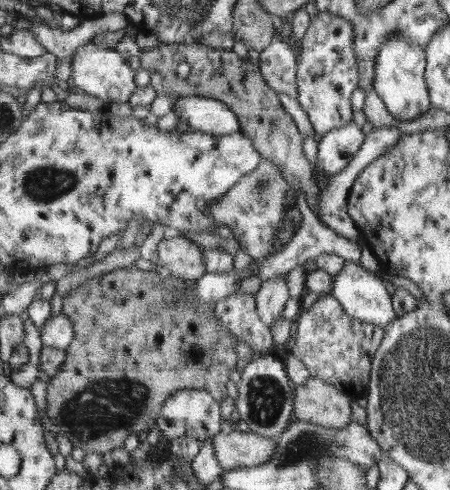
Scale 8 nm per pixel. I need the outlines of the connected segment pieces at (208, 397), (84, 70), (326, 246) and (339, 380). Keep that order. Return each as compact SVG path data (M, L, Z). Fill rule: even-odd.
M182 389L176 394L173 394L165 404L161 412L159 426L163 435L171 444L175 439L192 436L200 441L205 441L208 438L215 438L219 433L222 433L222 406L220 401L208 391L202 389Z
M93 42L79 47L72 63L72 77L76 86L88 95L111 104L132 100L134 92L138 90L136 72L137 70L128 64L127 58L123 54L116 52L116 50L110 50L110 48L102 48Z
M301 190L296 191L296 203L303 214L303 222L301 229L297 232L297 235L287 244L287 248L284 249L278 255L272 255L264 258L264 260L253 266L255 274L264 281L274 278L278 275L288 274L292 272L294 268L302 266L310 259L316 259L321 254L339 254L343 256L347 261L353 260L359 262L362 260L362 246L358 244L358 241L350 240L346 236L342 236L332 228L329 228L320 218L320 215L309 205L307 202L307 196L305 192Z
M332 293L321 296L310 309L303 311L296 324L297 339L292 352L309 366L312 375L322 377L326 382L354 397L368 392L373 357L381 345L383 336L386 336L387 330L375 324L365 323L348 314L344 305Z

